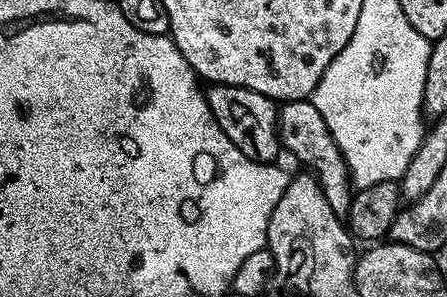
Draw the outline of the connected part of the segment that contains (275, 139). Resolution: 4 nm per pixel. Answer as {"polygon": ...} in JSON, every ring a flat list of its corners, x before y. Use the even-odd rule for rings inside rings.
{"polygon":[[210,84,205,91,207,104,225,137,258,163,275,163,281,155,279,142,279,107,276,100,265,97,261,93,253,93,253,89,245,89,237,85]]}

